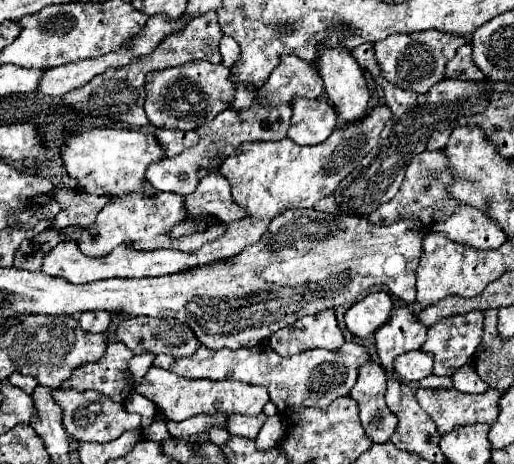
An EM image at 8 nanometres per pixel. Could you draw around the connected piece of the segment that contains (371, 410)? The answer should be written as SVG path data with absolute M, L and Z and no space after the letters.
M366 362L358 368L358 382L350 396L358 402L360 422L372 442L388 442L396 426L396 416L384 404L386 389L387 377L380 364Z

